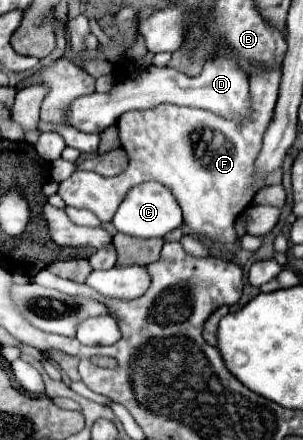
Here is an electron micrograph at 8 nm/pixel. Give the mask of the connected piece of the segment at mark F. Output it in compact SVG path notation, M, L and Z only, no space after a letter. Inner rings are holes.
M274 66L262 70L262 74L256 72L250 78L250 110L248 118L240 124L216 116L214 112L171 103L160 104L152 110L130 110L122 114L118 130L122 148L130 158L126 172L114 178L104 178L94 172L76 171L68 180L60 182L58 194L68 206L88 208L102 222L110 222L124 200L124 194L132 186L156 180L176 196L184 212L184 222L196 234L206 234L220 242L234 242L236 234L232 224L256 194L254 162L272 122L280 76L280 66Z

